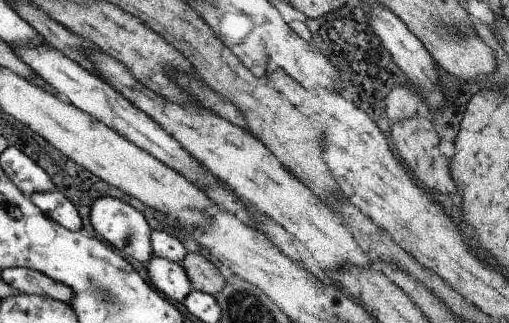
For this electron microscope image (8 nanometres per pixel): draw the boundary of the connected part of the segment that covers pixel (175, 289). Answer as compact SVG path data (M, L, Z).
M154 255L147 265L147 275L151 279L151 285L171 301L183 303L193 292L192 285L180 263Z

